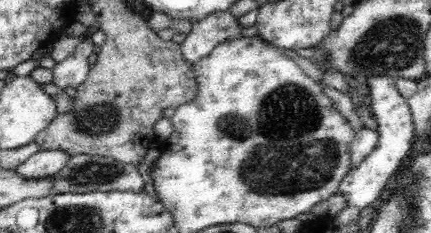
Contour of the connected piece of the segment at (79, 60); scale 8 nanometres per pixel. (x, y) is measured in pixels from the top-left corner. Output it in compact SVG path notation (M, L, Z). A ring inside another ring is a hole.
M90 33L82 35L82 41L74 53L56 62L52 70L52 80L54 85L64 90L67 87L76 87L86 81L90 73L91 64L88 62L88 57L92 55L94 43L90 40Z

